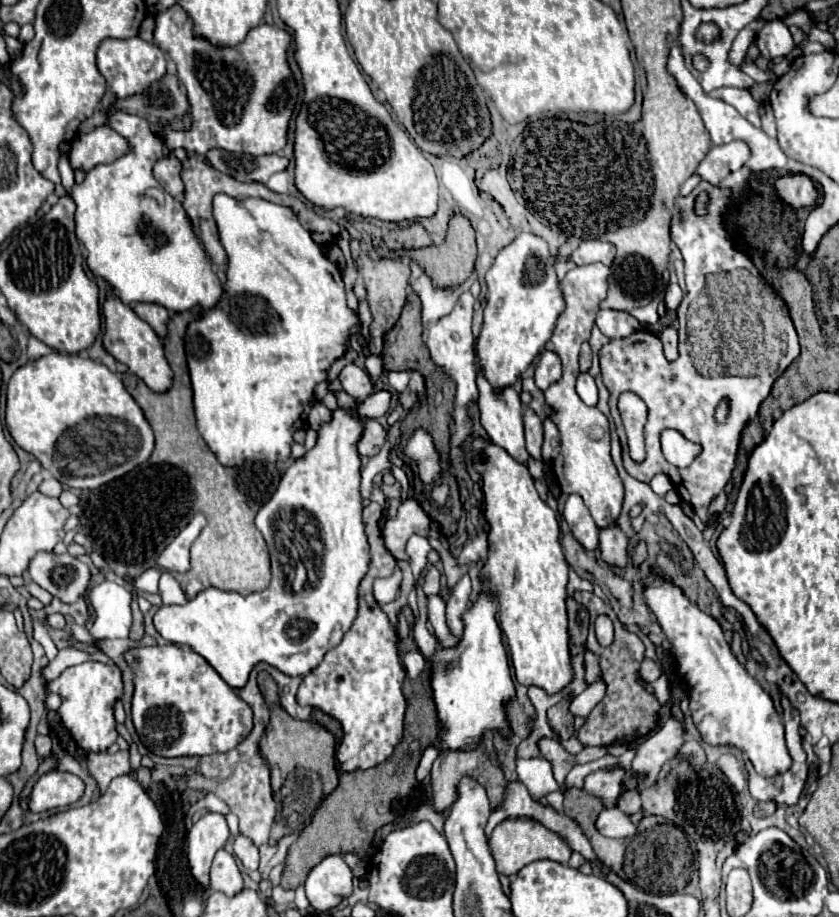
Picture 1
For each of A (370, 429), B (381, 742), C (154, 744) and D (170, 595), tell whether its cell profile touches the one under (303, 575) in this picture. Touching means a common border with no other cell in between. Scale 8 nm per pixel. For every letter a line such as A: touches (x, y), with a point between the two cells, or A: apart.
A: touches (359, 438)
B: touches (357, 591)
C: touches (206, 660)
D: touches (173, 604)

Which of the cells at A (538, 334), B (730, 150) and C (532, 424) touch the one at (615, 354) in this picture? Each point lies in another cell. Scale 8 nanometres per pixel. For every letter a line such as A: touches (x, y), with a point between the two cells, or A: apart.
A: apart
B: touches (708, 182)
C: apart

